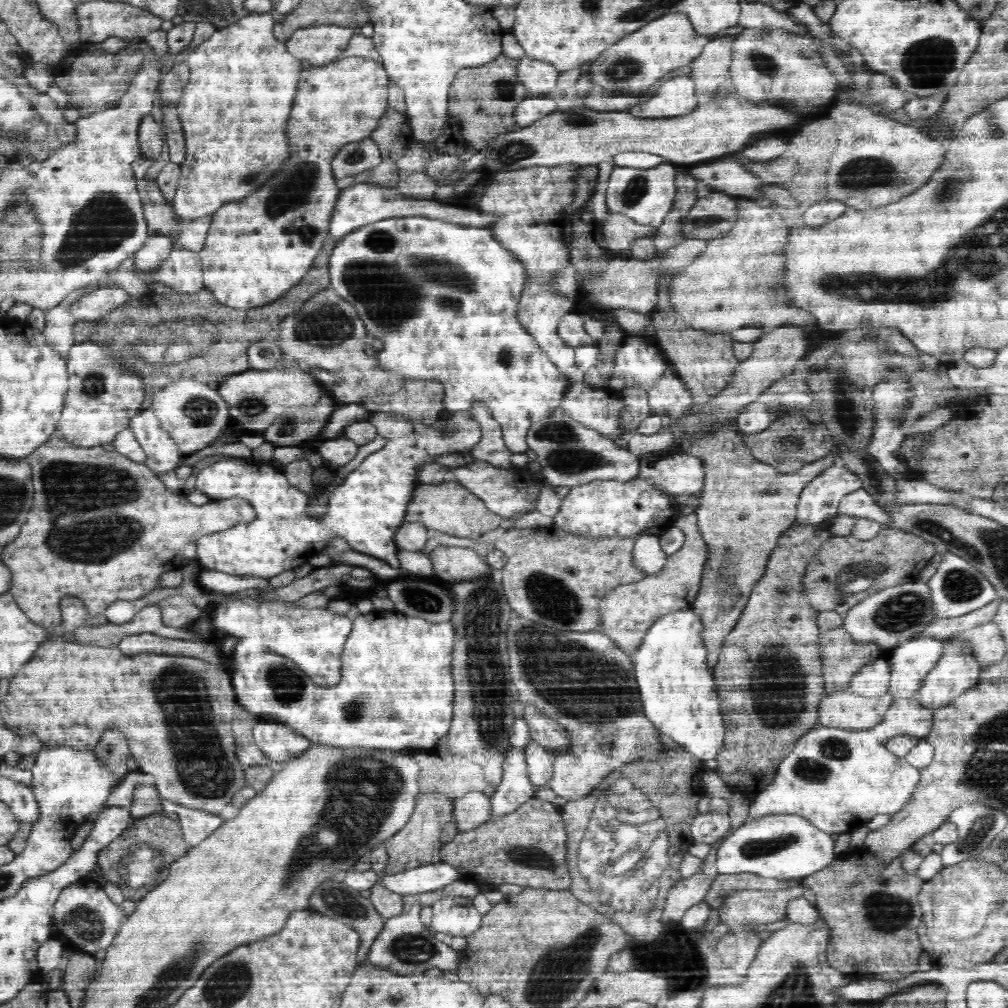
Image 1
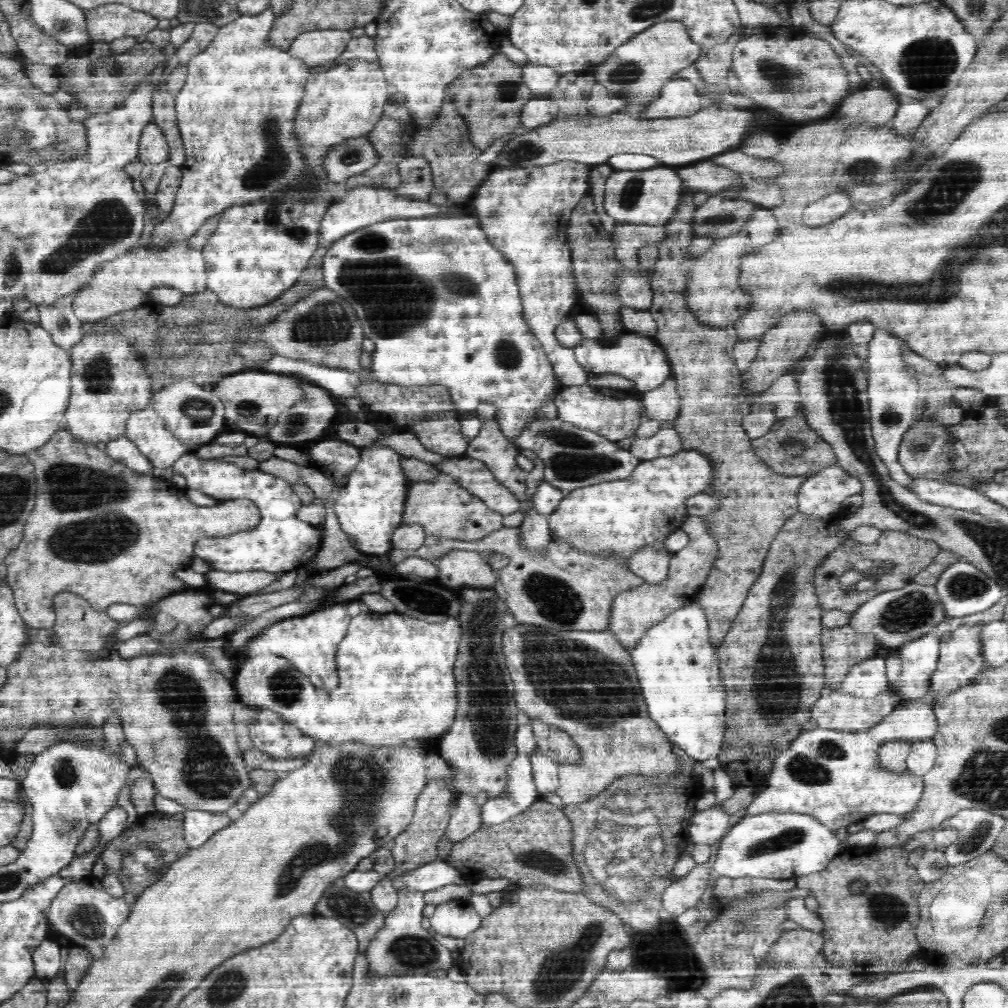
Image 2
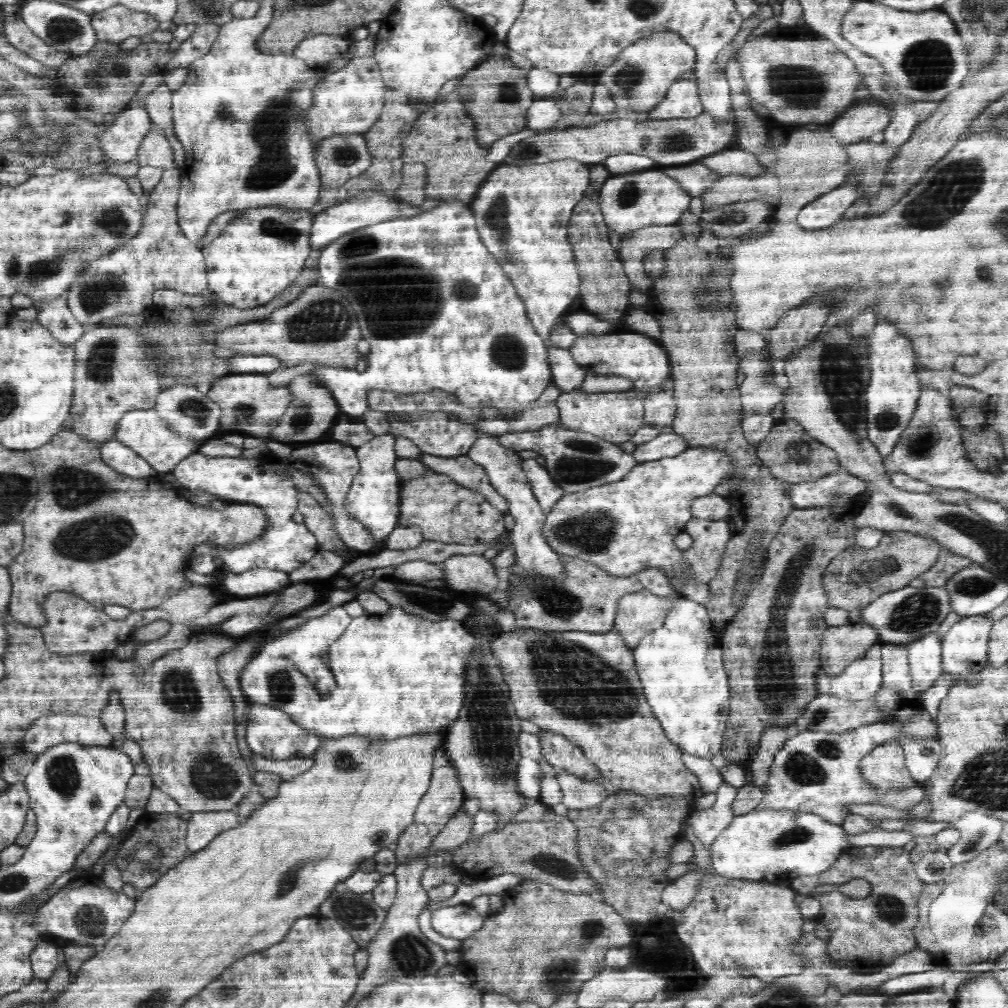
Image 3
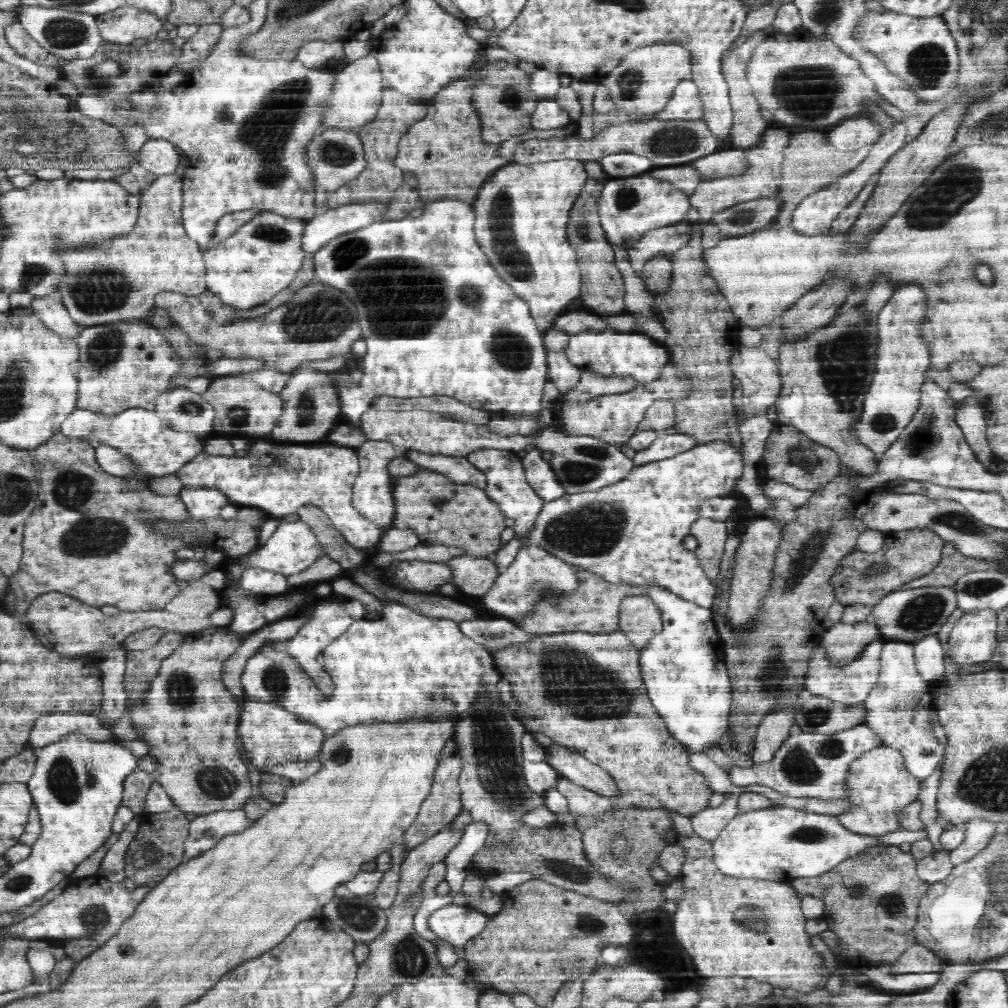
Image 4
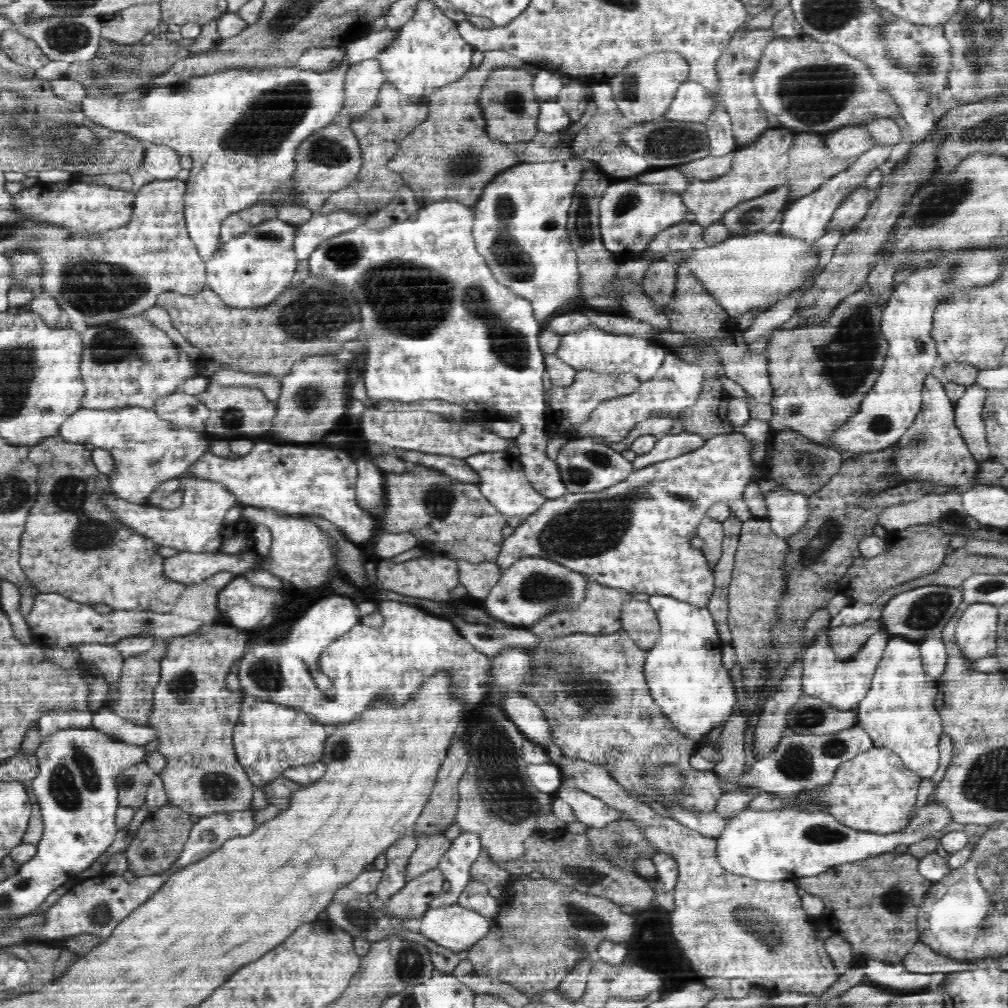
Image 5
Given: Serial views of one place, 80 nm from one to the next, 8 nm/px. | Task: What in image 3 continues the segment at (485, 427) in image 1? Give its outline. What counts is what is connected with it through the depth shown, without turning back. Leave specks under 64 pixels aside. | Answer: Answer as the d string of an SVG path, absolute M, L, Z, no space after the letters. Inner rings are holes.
M489 432L479 433L476 436L476 440L474 440L474 444L470 446L467 455L478 464L483 465L491 483L495 485L496 491L504 494L508 499L508 503L512 505L512 510L508 514L514 517L516 522L511 533L516 557L520 558L520 562L524 562L524 566L535 570L535 572L557 572L561 568L561 564L558 564L557 554L549 545L548 539L544 534L547 514L540 509L536 498L533 496L532 486L526 479L526 474L522 471L520 465L522 457L517 450L510 446L504 446L499 439L500 435L502 434L497 432L494 432L494 434Z

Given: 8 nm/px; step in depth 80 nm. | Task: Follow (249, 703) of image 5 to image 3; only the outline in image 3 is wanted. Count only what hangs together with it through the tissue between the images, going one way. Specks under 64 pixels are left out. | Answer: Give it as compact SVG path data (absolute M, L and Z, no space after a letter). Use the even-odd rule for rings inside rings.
M256 704L252 706L247 726L247 743L252 752L276 760L292 757L312 757L320 747L320 742L321 739L318 736L296 725L284 712L275 708L266 708L266 706L256 708Z

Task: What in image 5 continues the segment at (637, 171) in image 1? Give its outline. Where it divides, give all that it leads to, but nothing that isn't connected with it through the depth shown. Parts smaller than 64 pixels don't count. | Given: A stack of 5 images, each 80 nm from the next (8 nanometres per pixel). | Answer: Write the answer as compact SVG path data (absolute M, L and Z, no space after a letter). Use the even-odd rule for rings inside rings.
M611 180L605 188L604 194L599 202L599 225L604 244L606 244L607 248L611 249L612 252L617 253L617 256L626 254L628 257L633 258L631 255L641 252L641 249L648 244L648 240L650 240L656 232L660 232L660 229L686 221L689 208L682 200L680 194L681 193L678 192L672 192L670 188L663 186L663 184L648 184L648 181L635 182L634 180L630 180L630 182L628 182L628 180Z

